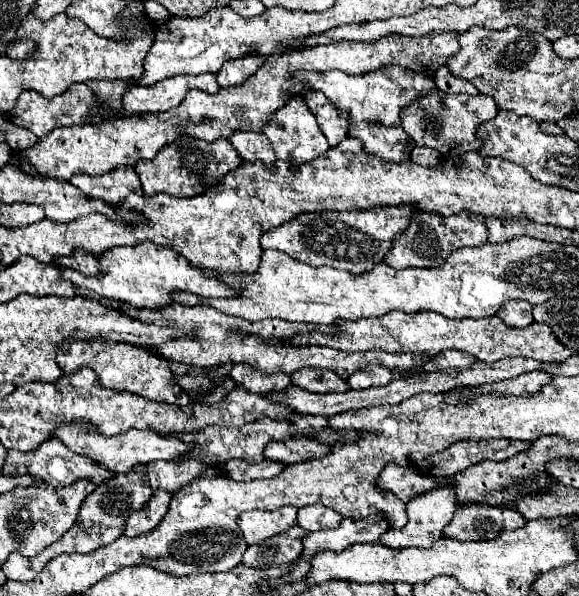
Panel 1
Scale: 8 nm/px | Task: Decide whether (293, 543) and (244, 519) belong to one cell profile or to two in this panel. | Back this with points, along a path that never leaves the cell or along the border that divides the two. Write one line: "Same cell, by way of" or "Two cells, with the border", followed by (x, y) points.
Two cells, with the border (248, 546), (261, 544), (265, 540), (272, 539), (273, 536), (280, 535), (281, 532), (288, 530), (296, 523)

